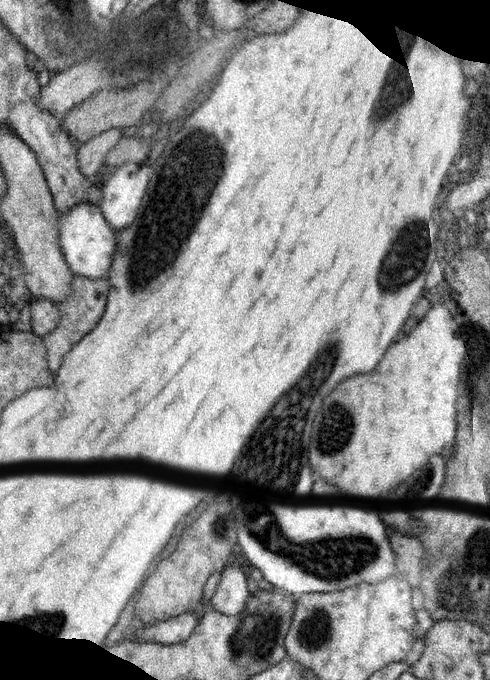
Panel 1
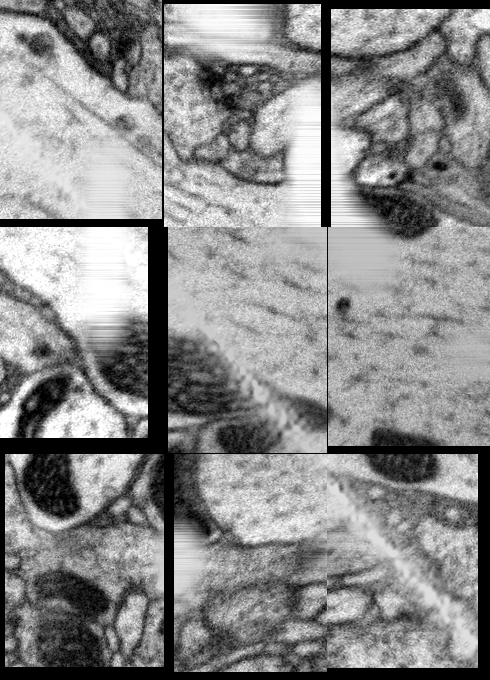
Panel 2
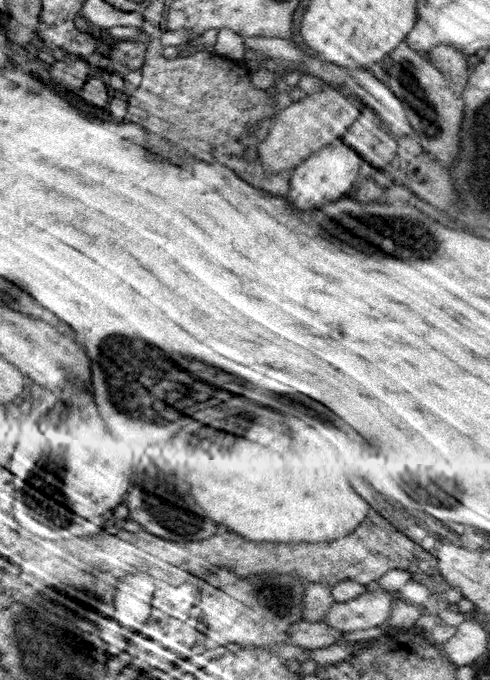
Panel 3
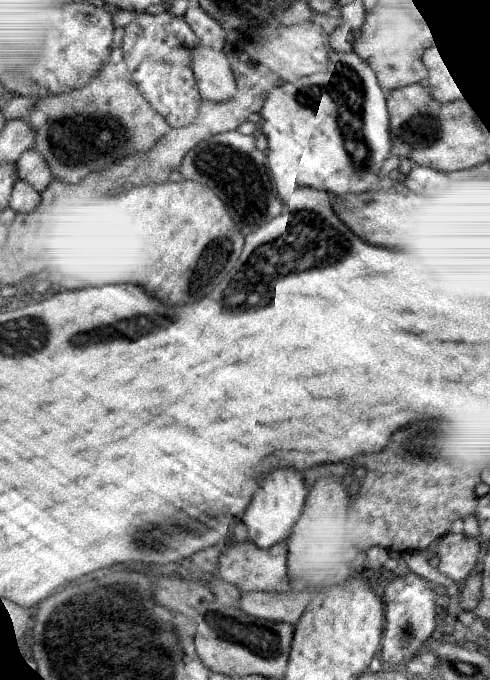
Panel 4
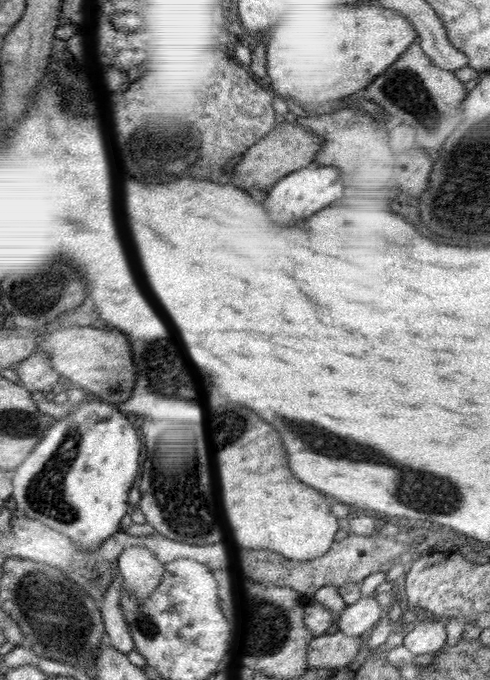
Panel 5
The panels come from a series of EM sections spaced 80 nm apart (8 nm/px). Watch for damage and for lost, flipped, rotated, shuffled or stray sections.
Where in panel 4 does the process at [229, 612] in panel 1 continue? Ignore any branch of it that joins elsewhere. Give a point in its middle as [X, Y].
[434, 184]

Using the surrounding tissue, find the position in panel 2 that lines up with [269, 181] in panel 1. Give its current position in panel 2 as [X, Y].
[411, 282]

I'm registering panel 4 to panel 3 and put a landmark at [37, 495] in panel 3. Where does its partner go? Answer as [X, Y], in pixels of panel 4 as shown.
[346, 87]

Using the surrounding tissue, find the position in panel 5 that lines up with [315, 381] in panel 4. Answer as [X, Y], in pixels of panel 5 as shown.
[207, 256]

